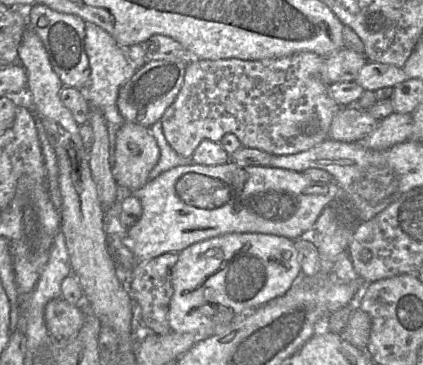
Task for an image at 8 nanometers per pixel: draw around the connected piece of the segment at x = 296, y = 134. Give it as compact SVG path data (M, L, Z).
M303 51L303 52L298 52L295 54L292 54L290 56L285 56L281 58L270 58L270 59L263 59L263 60L242 60L242 59L237 59L237 58L230 58L230 59L219 59L219 60L207 60L207 59L194 59L191 58L186 66L186 73L184 76L184 82L182 85L182 88L176 97L175 101L168 107L168 109L165 111L161 118L162 126L163 126L163 132L165 135L165 138L169 145L172 147L172 149L179 154L180 156L184 158L191 158L195 149L198 147L198 145L203 141L203 140L211 140L213 142L220 142L220 140L224 137L224 135L231 133L235 134L237 138L240 140L242 143L242 146L244 147L249 147L249 148L255 148L255 149L260 149L265 152L268 152L272 155L290 155L290 154L297 154L302 151L306 151L311 149L312 147L322 143L323 141L327 140L329 138L329 131L330 131L330 126L333 120L334 115L336 112L340 109L340 107L346 107L346 106L340 106L338 105L328 94L328 84L326 84L322 80L322 66L325 62L325 57L322 57L316 53L313 52L308 52L308 51Z

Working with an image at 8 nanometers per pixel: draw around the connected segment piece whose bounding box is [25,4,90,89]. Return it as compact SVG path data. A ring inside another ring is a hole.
M43 4L25 9L28 27L41 39L50 64L64 86L85 89L89 82L90 67L85 50L85 21L73 14L52 10Z

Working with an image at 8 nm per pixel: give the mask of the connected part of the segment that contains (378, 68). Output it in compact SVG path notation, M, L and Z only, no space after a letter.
M368 61L359 71L355 82L365 91L376 91L384 87L394 87L407 79L403 68Z

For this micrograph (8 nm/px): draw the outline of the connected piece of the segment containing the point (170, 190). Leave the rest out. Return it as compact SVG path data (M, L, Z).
M232 160L225 164L216 166L207 166L191 162L161 173L158 177L150 179L141 189L134 193L134 195L137 196L141 202L142 215L133 226L127 228L126 236L123 238L122 242L133 253L137 262L143 262L165 253L180 253L192 244L228 233L271 234L283 236L295 241L300 239L306 232L314 229L316 221L324 208L336 201L339 194L340 187L335 181L328 183L316 182L306 177L301 172L295 172L283 168L274 168L270 166L246 166L238 164Z

